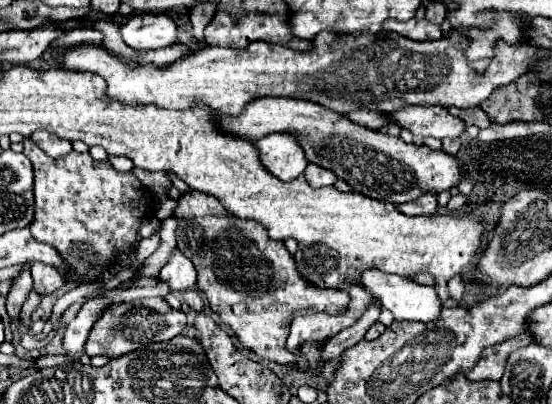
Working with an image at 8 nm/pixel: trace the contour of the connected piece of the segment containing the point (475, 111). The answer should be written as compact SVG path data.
M450 106L448 108L454 116L458 116L458 118L462 118L466 124L476 124L478 128L488 128L492 122L490 122L490 118L486 116L486 112L482 112L482 108L480 106L476 106L476 108L456 108L456 106Z

